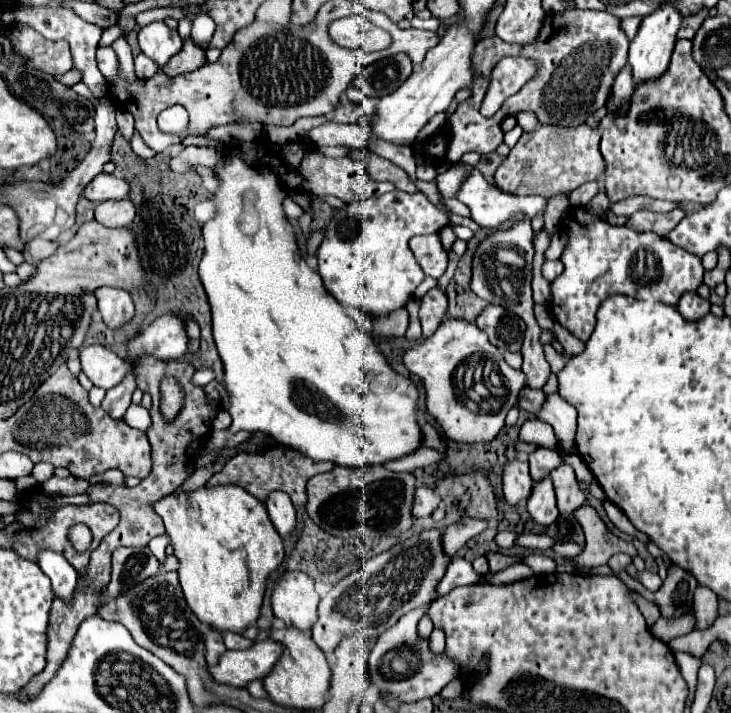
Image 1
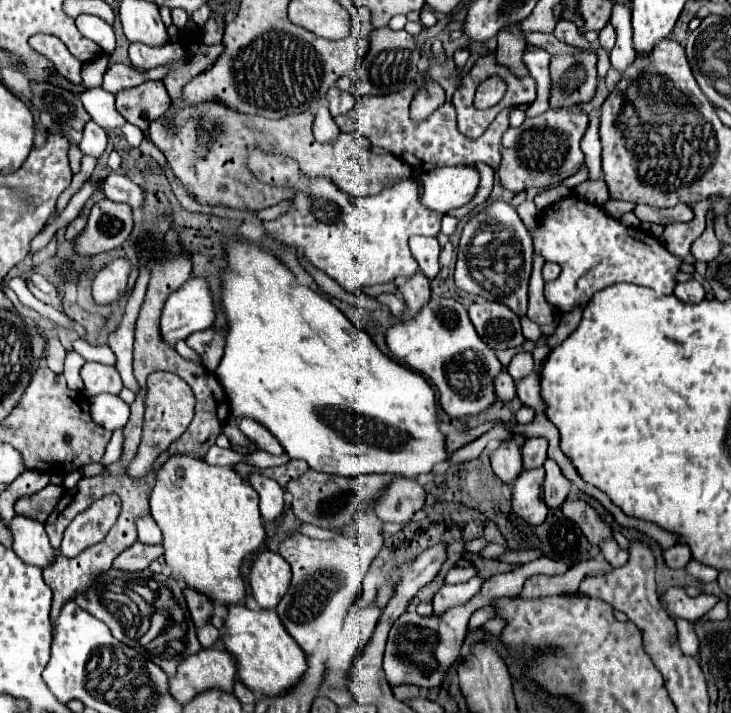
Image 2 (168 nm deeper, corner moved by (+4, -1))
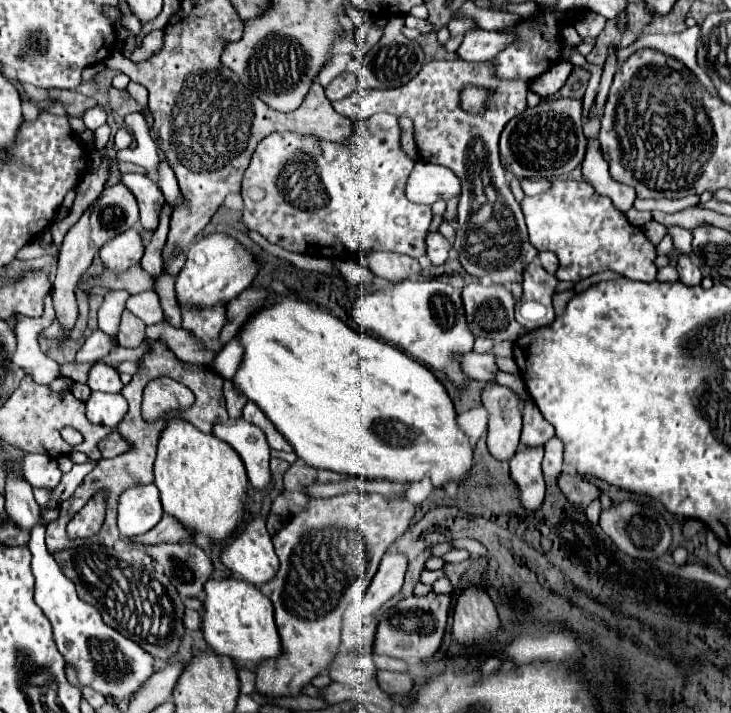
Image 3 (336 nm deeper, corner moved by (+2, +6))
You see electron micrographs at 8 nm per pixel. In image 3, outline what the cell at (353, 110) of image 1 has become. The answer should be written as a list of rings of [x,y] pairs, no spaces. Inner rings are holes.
[[[343,72],[325,88],[325,94],[331,102],[343,100],[343,98],[351,96],[353,92],[355,92],[355,76],[351,72]]]

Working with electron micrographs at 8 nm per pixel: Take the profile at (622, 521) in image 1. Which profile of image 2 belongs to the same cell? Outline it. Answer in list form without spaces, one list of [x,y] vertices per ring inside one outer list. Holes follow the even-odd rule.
[[[677,543],[675,547],[667,549],[663,553],[663,557],[665,557],[665,563],[669,567],[685,567],[691,561],[691,551],[683,543]]]

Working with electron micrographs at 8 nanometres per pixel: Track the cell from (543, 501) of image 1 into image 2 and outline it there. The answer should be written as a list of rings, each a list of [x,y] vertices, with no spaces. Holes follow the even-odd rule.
[[[535,467],[531,471],[523,469],[519,477],[513,481],[513,511],[525,519],[529,525],[541,525],[547,517],[547,505],[543,501],[543,467]]]

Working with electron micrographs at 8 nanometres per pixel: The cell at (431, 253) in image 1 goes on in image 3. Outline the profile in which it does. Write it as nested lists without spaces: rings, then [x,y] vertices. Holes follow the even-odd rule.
[[[427,232],[425,246],[427,246],[427,256],[429,256],[431,264],[439,266],[439,264],[443,264],[447,260],[447,256],[449,256],[449,242],[439,232]]]

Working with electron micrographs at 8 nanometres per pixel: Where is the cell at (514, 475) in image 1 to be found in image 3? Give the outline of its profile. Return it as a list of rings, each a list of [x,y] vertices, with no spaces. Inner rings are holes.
[[[489,384],[481,398],[489,410],[487,448],[495,460],[511,460],[521,436],[519,400],[509,388],[499,384]]]

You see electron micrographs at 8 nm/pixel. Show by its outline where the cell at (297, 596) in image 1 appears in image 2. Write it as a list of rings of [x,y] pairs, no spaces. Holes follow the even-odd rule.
[[[261,549],[247,575],[253,599],[263,609],[275,609],[291,583],[289,563],[269,549]]]

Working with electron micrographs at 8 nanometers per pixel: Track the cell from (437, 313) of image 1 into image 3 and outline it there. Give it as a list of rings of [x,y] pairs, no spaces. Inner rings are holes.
[[[373,252],[373,256],[363,256],[363,260],[375,276],[385,278],[391,284],[417,278],[421,274],[421,266],[417,260],[393,252]]]

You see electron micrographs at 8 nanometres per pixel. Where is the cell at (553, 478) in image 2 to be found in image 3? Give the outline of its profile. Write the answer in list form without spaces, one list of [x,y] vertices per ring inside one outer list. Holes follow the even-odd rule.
[[[553,436],[545,444],[545,458],[543,458],[543,476],[547,482],[557,482],[563,466],[563,444],[557,436]]]

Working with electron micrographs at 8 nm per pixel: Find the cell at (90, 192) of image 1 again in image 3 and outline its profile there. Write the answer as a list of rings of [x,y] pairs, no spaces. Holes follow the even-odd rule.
[[[121,174],[121,184],[125,184],[137,198],[143,228],[155,230],[159,206],[163,204],[163,194],[157,184],[147,174]]]

